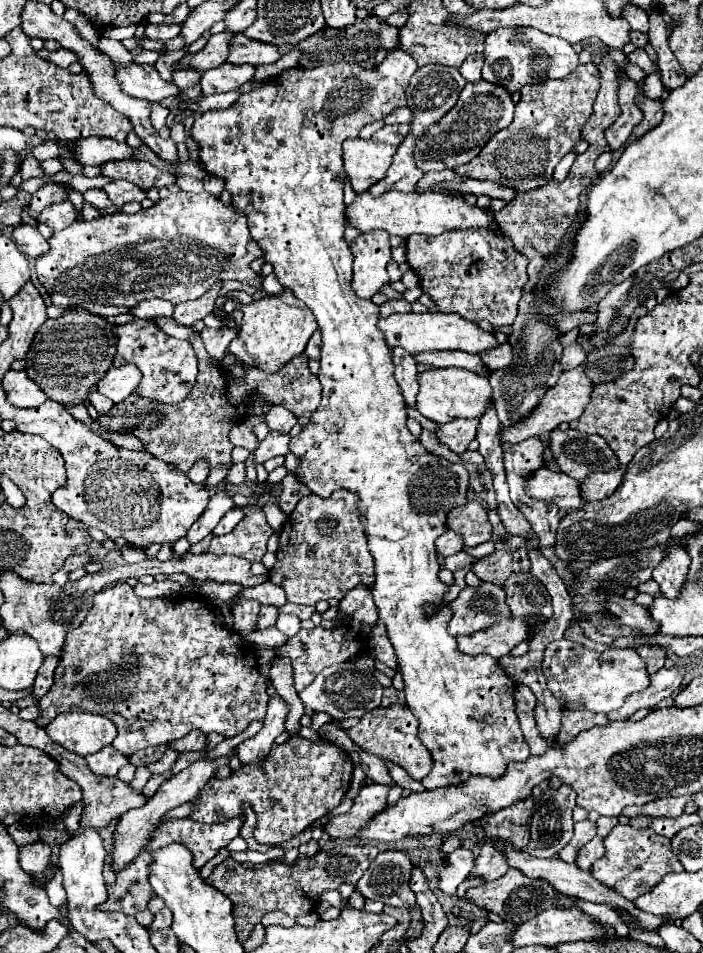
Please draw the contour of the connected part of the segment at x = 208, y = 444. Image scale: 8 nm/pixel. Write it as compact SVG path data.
M198 332L190 334L188 342L198 356L200 370L194 390L186 396L186 400L172 406L154 402L154 410L144 414L144 420L138 420L138 428L134 428L134 436L144 444L144 450L148 454L168 464L174 464L182 472L188 472L198 460L206 460L210 464L210 470L216 466L232 464L232 442L228 440L228 432L232 430L232 408L236 420L244 420L248 402L262 396L270 404L284 406L286 410L294 412L300 426L306 426L308 418L322 400L322 384L316 376L306 376L306 360L294 358L290 360L290 364L286 364L286 368L280 368L274 374L266 374L258 368L246 368L246 364L240 364L246 374L242 380L226 368L228 364L238 366L238 360L234 360L234 356L226 352L222 362L218 362L206 352Z

